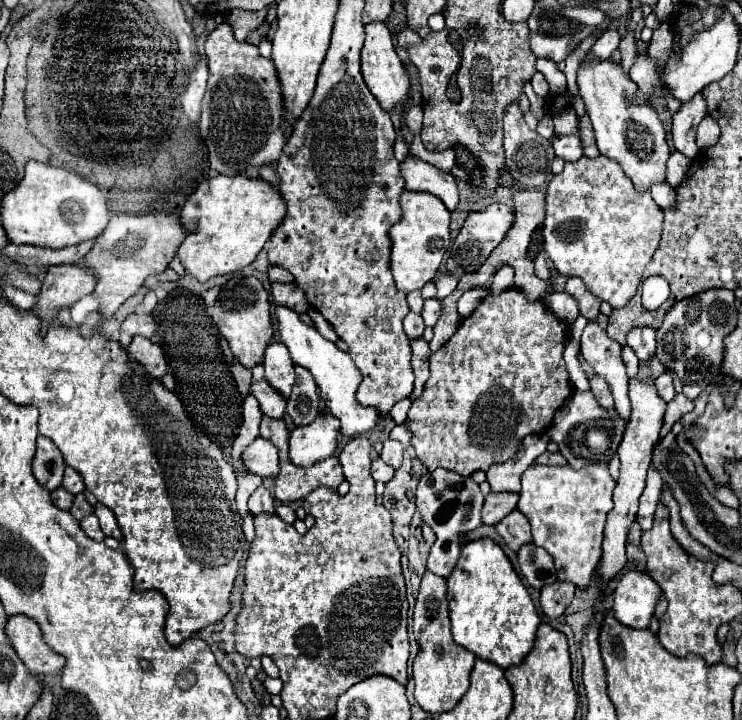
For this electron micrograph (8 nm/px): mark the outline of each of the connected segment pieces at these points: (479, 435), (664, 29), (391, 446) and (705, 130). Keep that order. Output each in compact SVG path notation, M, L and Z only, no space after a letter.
M508 288L498 296L486 296L478 308L460 322L456 334L430 356L430 378L420 398L412 402L406 418L406 426L412 432L410 446L414 456L430 472L446 468L460 476L470 476L476 470L486 472L492 464L512 458L524 436L544 432L554 412L572 394L570 376L562 358L566 334L568 324L546 310L544 300L528 300L518 288Z
M662 22L660 28L654 30L654 36L650 40L648 46L648 54L660 62L664 62L668 58L668 52L672 50L672 30L668 22Z
M390 438L384 440L384 448L382 448L382 452L380 452L380 458L382 458L386 464L398 468L398 466L402 464L402 444L396 442L396 440L390 440Z
M706 116L700 126L698 126L698 132L696 132L696 146L700 150L704 148L710 148L718 142L718 136L720 136L720 126L716 124L716 120L712 116Z

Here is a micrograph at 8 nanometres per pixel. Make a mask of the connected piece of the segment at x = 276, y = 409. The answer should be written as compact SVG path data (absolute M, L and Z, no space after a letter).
M258 380L250 384L250 394L258 400L260 410L264 416L268 418L282 418L286 412L286 400L280 398L280 394L276 394L272 390L272 386L268 386L268 382Z

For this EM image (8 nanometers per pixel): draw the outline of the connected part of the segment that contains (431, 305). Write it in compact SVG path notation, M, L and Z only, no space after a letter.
M424 300L424 308L422 308L424 324L434 326L438 316L440 316L440 300Z

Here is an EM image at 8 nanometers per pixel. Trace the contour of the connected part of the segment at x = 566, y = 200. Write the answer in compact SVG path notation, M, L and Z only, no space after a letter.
M582 156L578 162L566 162L562 174L554 176L548 186L546 206L546 220L542 226L544 248L556 270L564 276L582 278L584 284L612 308L624 308L636 294L640 276L652 260L662 234L664 212L656 206L656 202L652 202L652 196L648 192L638 194L616 160L606 156Z

